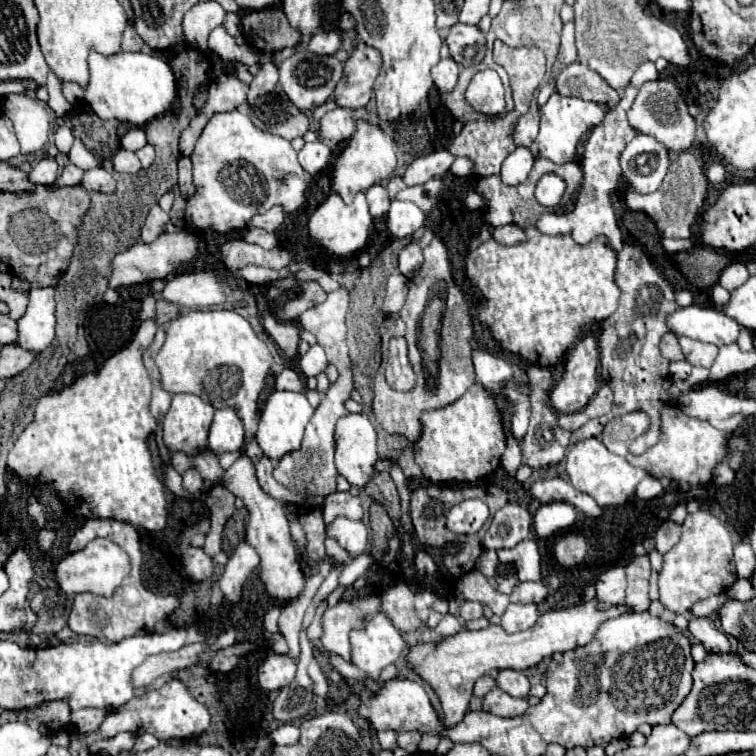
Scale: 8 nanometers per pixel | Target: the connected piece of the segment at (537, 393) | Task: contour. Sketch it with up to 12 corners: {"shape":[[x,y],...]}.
{"shape":[[530,367],[532,417],[522,441],[532,469],[564,459],[570,431],[550,407],[554,377]]}

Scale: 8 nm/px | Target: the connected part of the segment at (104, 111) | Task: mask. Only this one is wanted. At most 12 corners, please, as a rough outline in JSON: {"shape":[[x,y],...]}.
{"shape":[[88,55],[84,99],[144,127],[176,97],[160,57]]}

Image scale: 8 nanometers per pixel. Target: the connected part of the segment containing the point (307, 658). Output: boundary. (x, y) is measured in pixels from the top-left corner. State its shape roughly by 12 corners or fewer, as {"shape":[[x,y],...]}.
{"shape":[[306,631],[300,632],[300,665],[307,668],[314,658]]}

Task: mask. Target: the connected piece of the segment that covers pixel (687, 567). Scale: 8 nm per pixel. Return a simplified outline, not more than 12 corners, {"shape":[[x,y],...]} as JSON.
{"shape":[[708,507],[688,515],[664,555],[668,611],[724,593],[738,579],[732,539]]}

